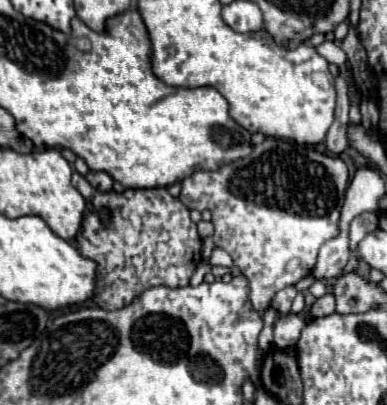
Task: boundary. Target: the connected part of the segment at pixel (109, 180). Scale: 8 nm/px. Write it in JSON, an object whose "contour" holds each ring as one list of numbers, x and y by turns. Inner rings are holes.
{"contour":[[89,171,89,173,85,175,85,179,87,179,97,191,111,191,111,189,113,189,113,177,111,177,109,173,103,173,103,171,93,173,93,171]]}

